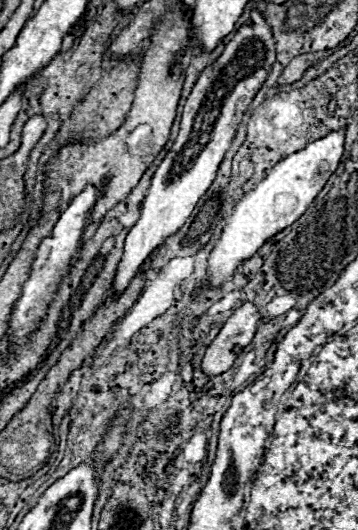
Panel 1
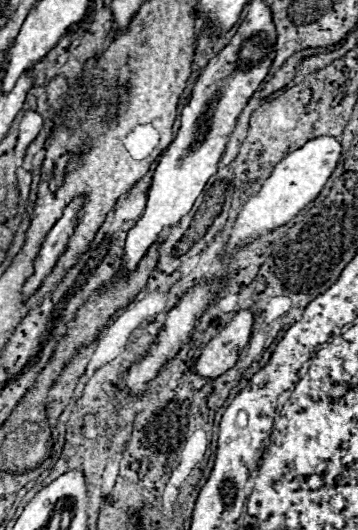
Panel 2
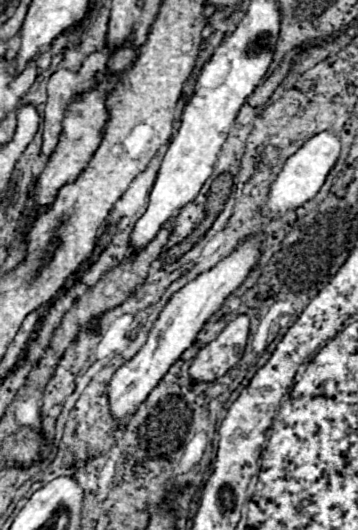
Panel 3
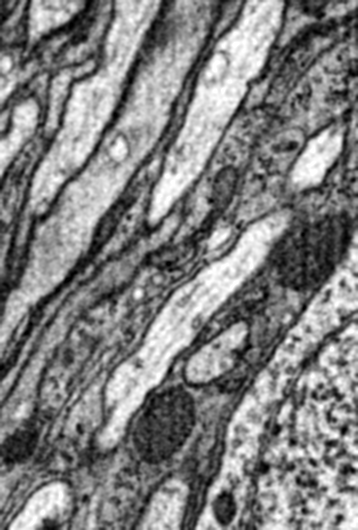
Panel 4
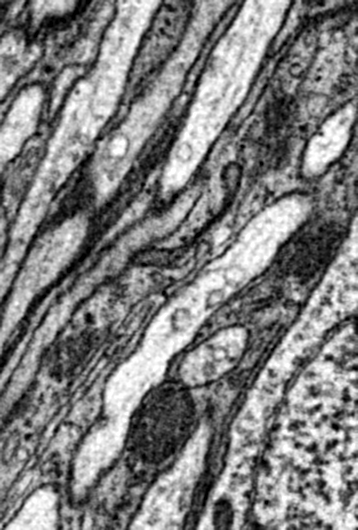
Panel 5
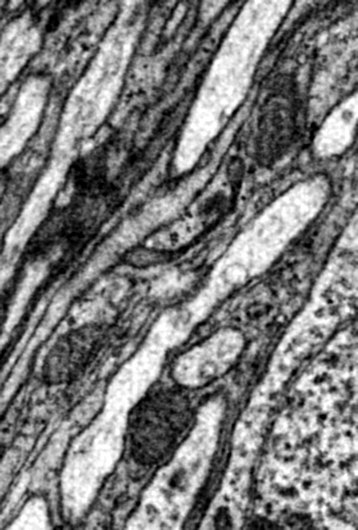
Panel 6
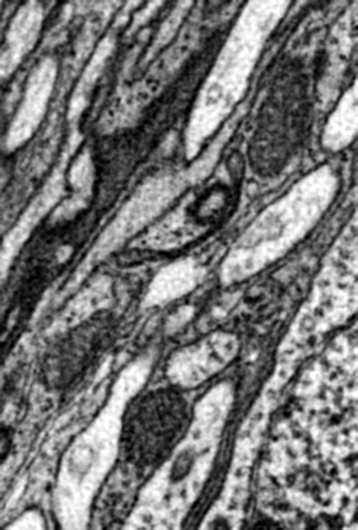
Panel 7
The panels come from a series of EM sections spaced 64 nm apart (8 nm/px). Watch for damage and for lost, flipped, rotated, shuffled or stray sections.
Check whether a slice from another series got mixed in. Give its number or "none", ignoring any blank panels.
none

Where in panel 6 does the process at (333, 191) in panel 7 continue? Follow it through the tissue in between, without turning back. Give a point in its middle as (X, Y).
(96, 452)

